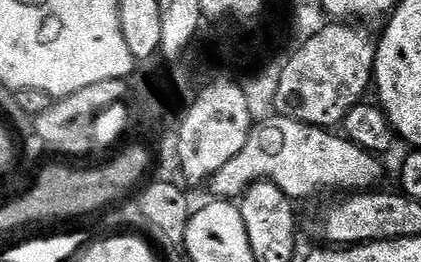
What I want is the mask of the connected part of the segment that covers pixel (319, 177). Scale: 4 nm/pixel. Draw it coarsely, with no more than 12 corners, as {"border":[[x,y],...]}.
{"border":[[276,113],[209,180],[294,201],[380,184],[384,162],[344,134]]}

